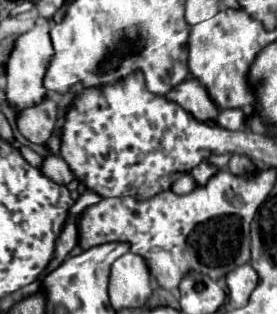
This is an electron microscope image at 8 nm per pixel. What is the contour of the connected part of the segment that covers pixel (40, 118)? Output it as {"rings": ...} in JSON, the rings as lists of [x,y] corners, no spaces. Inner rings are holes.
{"rings":[[[46,96],[44,102],[30,106],[28,110],[18,110],[16,112],[16,126],[26,140],[44,146],[46,140],[54,132],[56,116],[58,116],[58,106],[54,100],[50,100]]]}

